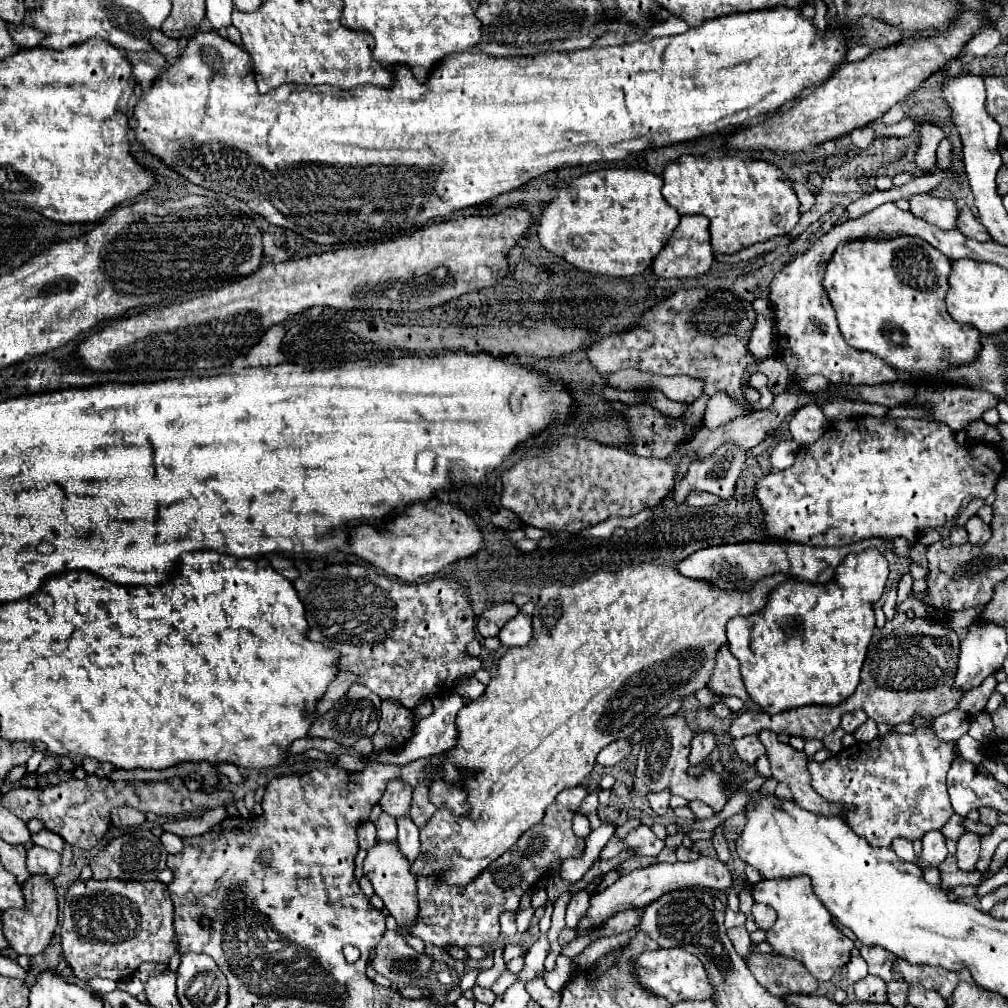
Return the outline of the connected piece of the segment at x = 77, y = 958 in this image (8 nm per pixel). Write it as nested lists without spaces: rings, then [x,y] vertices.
[[[75,881],[65,895],[61,947],[79,981],[95,977],[125,979],[145,961],[169,961],[173,939],[173,901],[161,881]]]

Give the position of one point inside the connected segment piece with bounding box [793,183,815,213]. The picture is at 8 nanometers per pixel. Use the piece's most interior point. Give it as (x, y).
(806, 198)

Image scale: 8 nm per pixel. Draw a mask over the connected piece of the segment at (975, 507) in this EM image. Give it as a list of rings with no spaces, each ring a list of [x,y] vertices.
[[[973,498],[969,505],[961,510],[962,514],[959,515],[958,519],[956,520],[956,525],[964,526],[968,519],[977,514],[978,510],[984,505],[984,500],[981,498]]]

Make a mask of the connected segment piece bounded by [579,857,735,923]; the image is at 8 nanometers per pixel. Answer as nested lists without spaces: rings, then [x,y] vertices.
[[[699,857],[697,861],[675,863],[675,865],[671,865],[671,863],[657,863],[657,865],[651,865],[651,867],[645,867],[645,869],[635,869],[635,871],[623,875],[611,887],[607,887],[601,893],[593,895],[591,897],[591,905],[589,905],[587,913],[579,919],[579,923],[603,923],[603,919],[609,919],[617,911],[625,911],[625,909],[631,909],[631,907],[635,907],[635,909],[647,907],[649,903],[653,903],[655,899],[659,899],[667,891],[693,887],[693,885],[725,891],[733,881],[735,879],[733,879],[731,871],[727,869],[727,865],[721,863],[719,859],[711,859],[711,857]]]

